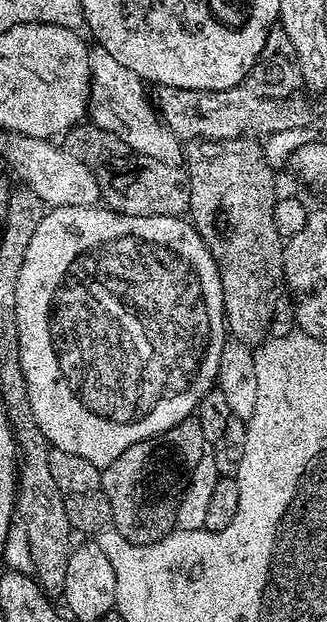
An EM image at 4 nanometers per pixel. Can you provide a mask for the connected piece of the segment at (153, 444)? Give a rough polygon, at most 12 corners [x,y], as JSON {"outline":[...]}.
{"outline":[[193,415],[103,466],[112,525],[135,545],[177,528],[205,452]]}

